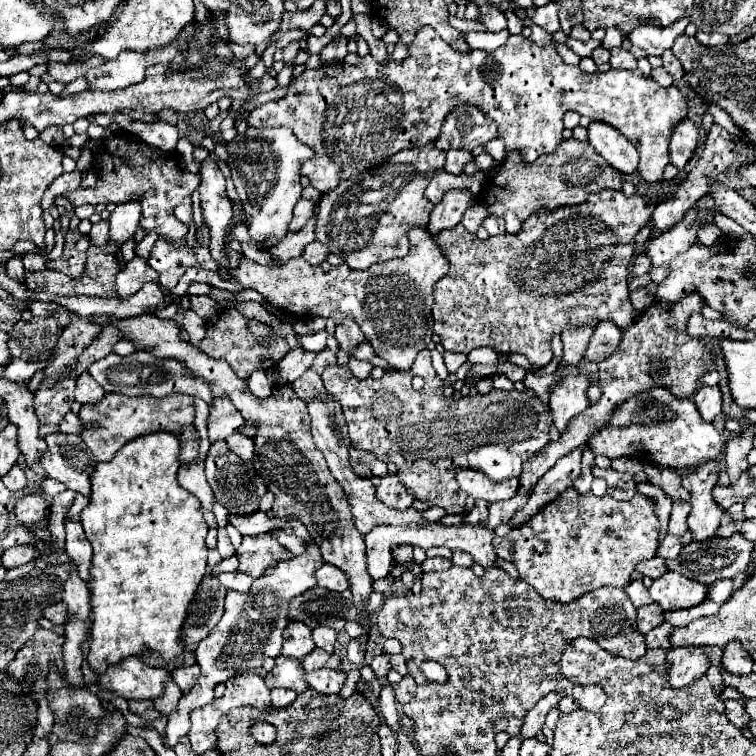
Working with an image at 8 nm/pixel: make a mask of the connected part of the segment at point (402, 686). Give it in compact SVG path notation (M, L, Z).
M409 674L403 676L403 680L399 684L395 684L393 688L395 688L395 698L401 704L407 704L415 696L415 680Z

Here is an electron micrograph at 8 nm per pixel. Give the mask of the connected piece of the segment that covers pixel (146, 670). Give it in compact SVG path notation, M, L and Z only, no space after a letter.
M129 656L107 668L97 682L125 700L155 700L163 694L169 678L171 672L167 668L155 668L145 664L141 656Z

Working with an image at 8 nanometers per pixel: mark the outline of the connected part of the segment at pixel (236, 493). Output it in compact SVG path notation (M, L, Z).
M217 440L211 444L205 460L207 482L215 494L215 498L231 512L231 514L251 514L259 510L259 500L267 492L263 480L255 474L251 462L239 460L233 452L229 452L225 440Z

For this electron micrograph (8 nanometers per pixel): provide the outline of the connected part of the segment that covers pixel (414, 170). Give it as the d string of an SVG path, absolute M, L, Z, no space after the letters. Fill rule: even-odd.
M427 144L423 148L409 148L401 150L391 160L383 162L381 166L359 174L355 178L339 182L337 188L321 196L319 210L317 210L317 226L315 226L315 240L325 244L331 254L345 260L355 270L365 270L373 264L403 258L409 252L409 232L411 228L425 228L429 214L433 210L433 204L423 196L423 190L427 188L431 176L439 170L443 170L445 164L445 152L437 150L435 144Z

